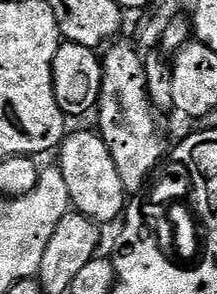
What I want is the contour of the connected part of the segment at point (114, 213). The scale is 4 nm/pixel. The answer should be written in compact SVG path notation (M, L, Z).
M79 130L68 133L58 147L57 165L69 188L71 205L78 213L89 216L100 224L118 223L124 217L129 201L129 192L117 172L117 164L113 164L113 156L98 133Z

